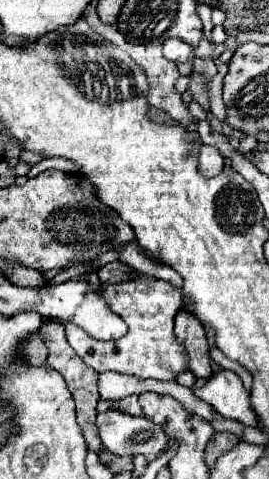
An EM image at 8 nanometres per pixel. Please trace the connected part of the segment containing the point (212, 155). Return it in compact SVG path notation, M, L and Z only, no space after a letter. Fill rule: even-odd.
M204 145L202 151L200 151L200 171L202 171L202 175L214 177L222 171L222 167L224 167L222 155L214 147Z

